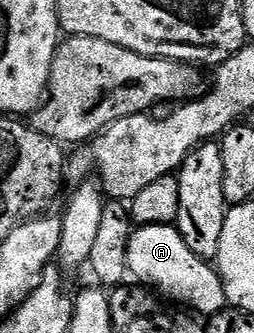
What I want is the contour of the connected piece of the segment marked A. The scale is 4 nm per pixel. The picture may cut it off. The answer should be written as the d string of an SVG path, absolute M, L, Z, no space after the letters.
M170 224L139 226L132 231L127 271L132 277L136 276L139 279L136 281L140 285L162 294L168 301L176 300L176 302L171 302L200 317L216 316L218 312L224 311L228 307L223 280L218 271L208 261L193 254L193 250L189 250L189 246L185 242L185 238L181 238L178 227Z

